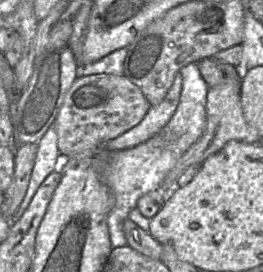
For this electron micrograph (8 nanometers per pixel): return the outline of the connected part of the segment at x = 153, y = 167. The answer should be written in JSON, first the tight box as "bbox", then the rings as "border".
{"bbox":[95,63,208,246],"border":[[[190,63],[179,71],[182,87],[177,108],[163,129],[142,144],[114,152],[98,152],[95,155],[95,169],[100,179],[114,197],[114,206],[107,219],[111,246],[127,245],[123,225],[130,211],[144,194],[159,190],[162,183],[178,159],[203,134],[206,126],[206,96],[208,86],[203,80],[197,63]]]}

